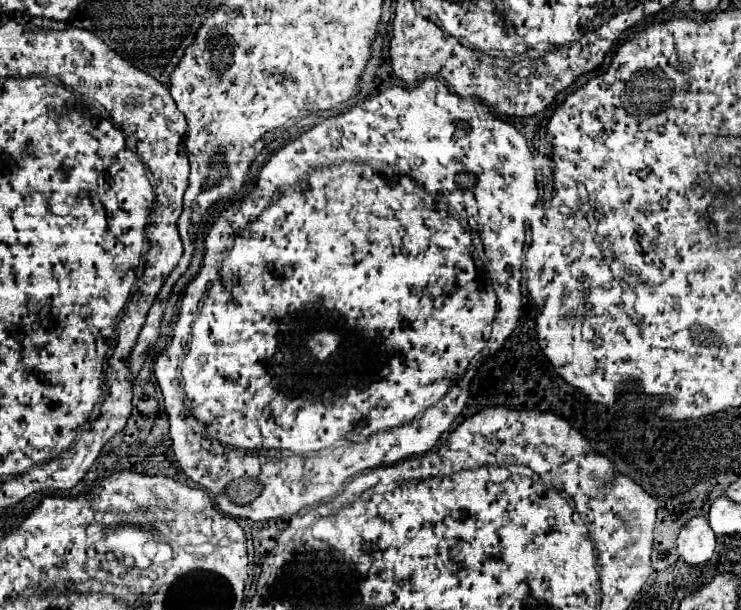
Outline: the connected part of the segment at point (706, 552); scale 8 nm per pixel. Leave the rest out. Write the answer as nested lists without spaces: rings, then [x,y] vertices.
[[[691,518],[677,536],[677,552],[687,564],[703,564],[715,552],[715,534],[707,518]]]

